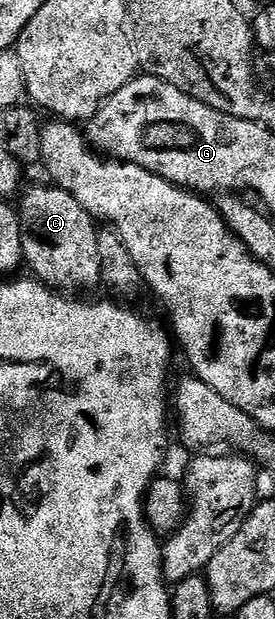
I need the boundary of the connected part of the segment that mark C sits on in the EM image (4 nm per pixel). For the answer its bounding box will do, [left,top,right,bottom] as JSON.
[20,183,101,291]

